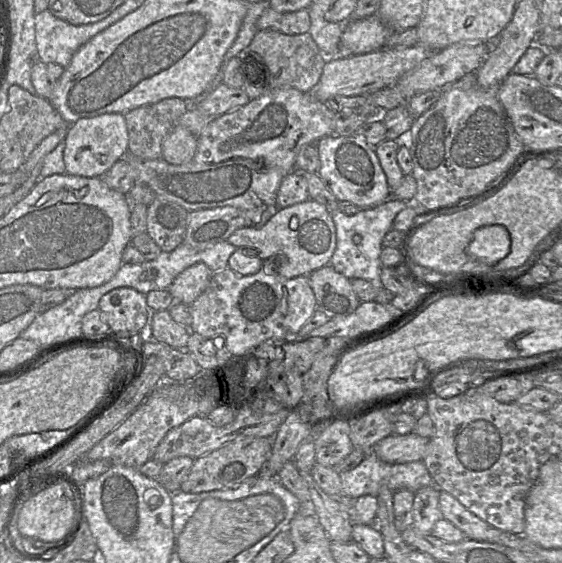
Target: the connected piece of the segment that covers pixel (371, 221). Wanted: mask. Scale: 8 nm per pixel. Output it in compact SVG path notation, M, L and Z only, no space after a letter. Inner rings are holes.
M388 198L379 206L361 209L354 215L346 215L339 207L337 210L331 211L336 229L336 248L329 264L338 273L350 280L359 278L369 281L378 290L375 302L391 303L393 295L384 288L380 278L382 267L380 253L383 249L384 236L392 229L396 215L406 208L408 204L408 202L400 199ZM356 234L361 236L361 243L359 244L355 244L352 239Z

